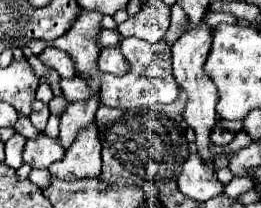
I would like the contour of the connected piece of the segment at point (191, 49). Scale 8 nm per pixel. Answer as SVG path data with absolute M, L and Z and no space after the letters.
M200 21L200 25L192 27L184 35L180 35L172 45L172 65L174 65L174 79L180 87L188 93L188 107L184 107L184 121L196 131L196 145L204 161L216 163L216 167L226 167L228 161L224 157L212 157L210 153L210 129L216 121L216 105L218 105L218 89L214 87L212 79L204 75L204 61L208 57L208 51L212 47L212 27L206 25L206 21Z

